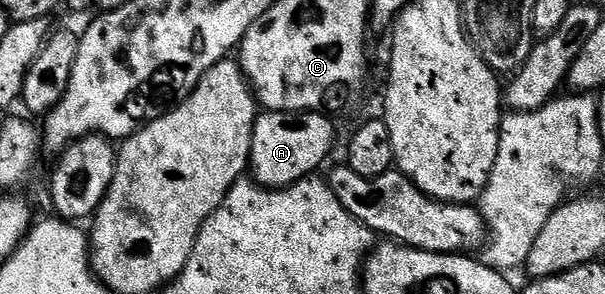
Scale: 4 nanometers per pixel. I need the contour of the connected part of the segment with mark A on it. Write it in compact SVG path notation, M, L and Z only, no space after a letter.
M263 111L255 118L249 173L264 189L288 189L293 183L314 174L335 145L335 125L330 116L319 111L276 113Z

